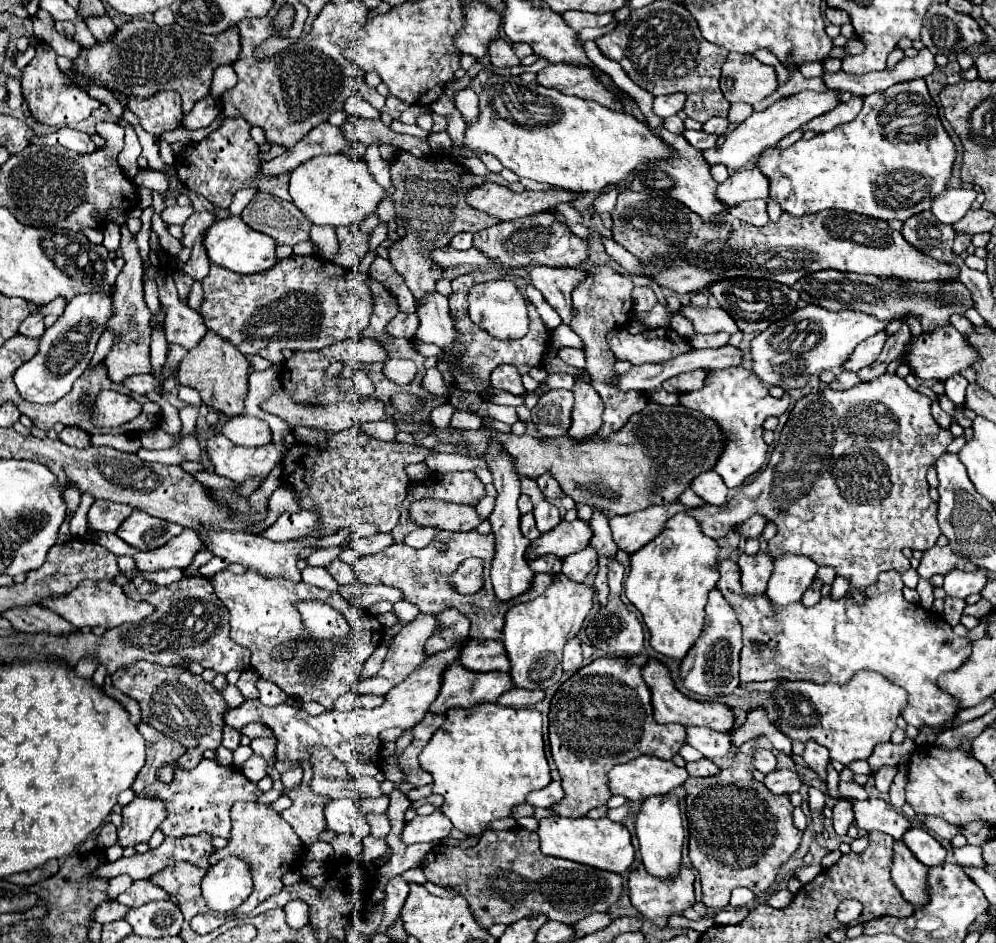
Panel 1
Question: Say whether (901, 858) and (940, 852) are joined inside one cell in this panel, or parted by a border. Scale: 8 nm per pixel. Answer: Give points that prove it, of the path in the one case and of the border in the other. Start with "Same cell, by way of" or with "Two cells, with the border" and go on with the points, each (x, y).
Two cells, with the border (902, 840), (908, 846), (908, 849), (912, 851), (913, 856), (918, 861), (921, 861), (921, 864), (929, 868)

